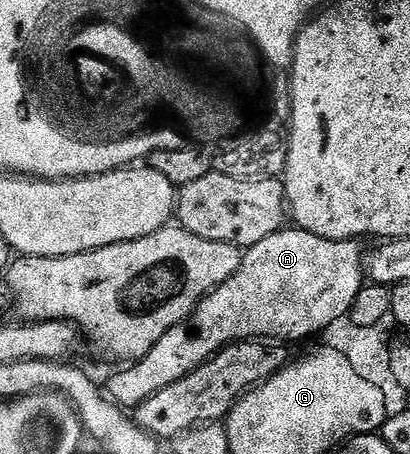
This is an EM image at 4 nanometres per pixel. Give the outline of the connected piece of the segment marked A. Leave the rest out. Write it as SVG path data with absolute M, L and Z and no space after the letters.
M285 228L274 236L266 236L266 240L258 240L258 244L243 251L234 276L201 298L187 322L179 322L170 328L170 332L166 332L166 336L162 336L162 340L158 340L158 344L154 344L154 348L150 348L150 352L139 362L121 369L124 370L121 374L109 376L108 390L106 386L108 401L115 402L121 408L135 408L154 392L194 372L232 342L241 342L247 338L277 338L280 342L297 344L303 338L312 338L322 333L339 318L347 319L352 313L358 292L366 284L366 254L360 251L360 246L361 243L356 240L326 240L299 228Z

